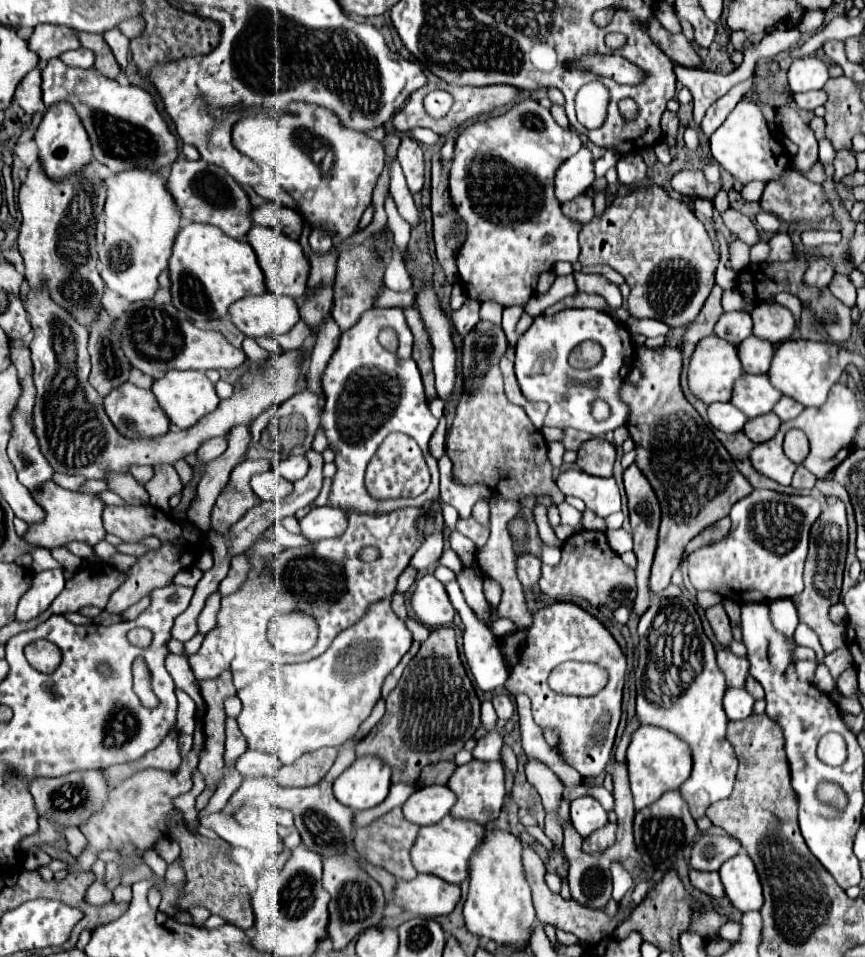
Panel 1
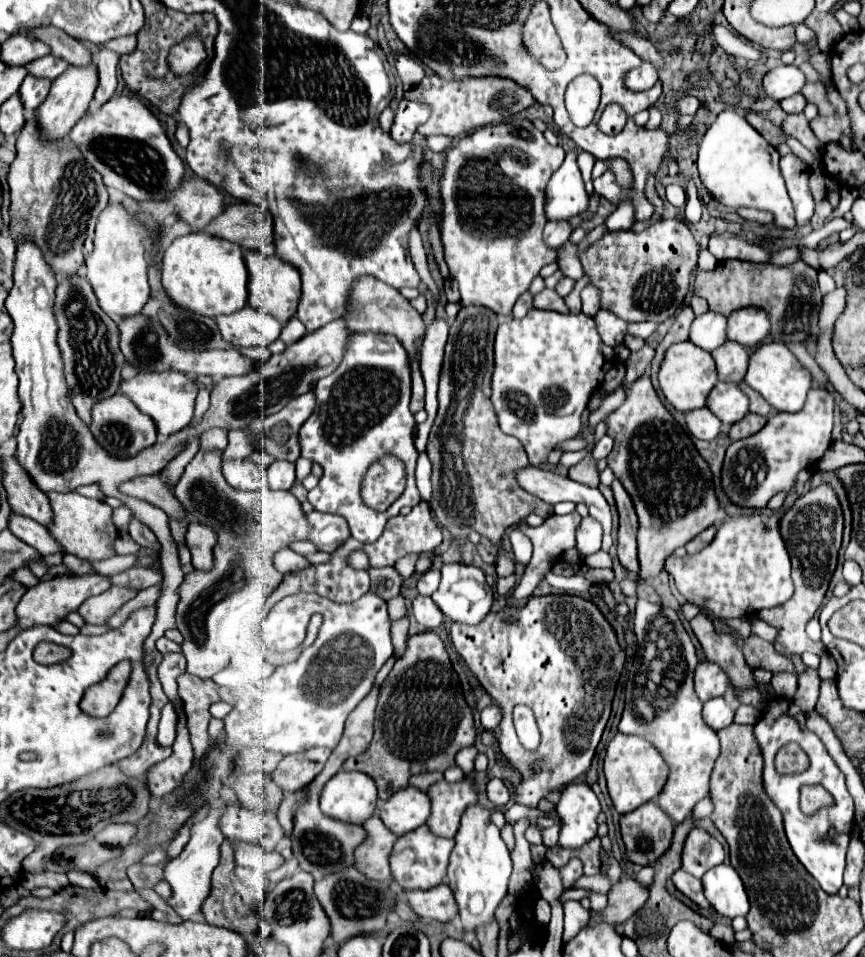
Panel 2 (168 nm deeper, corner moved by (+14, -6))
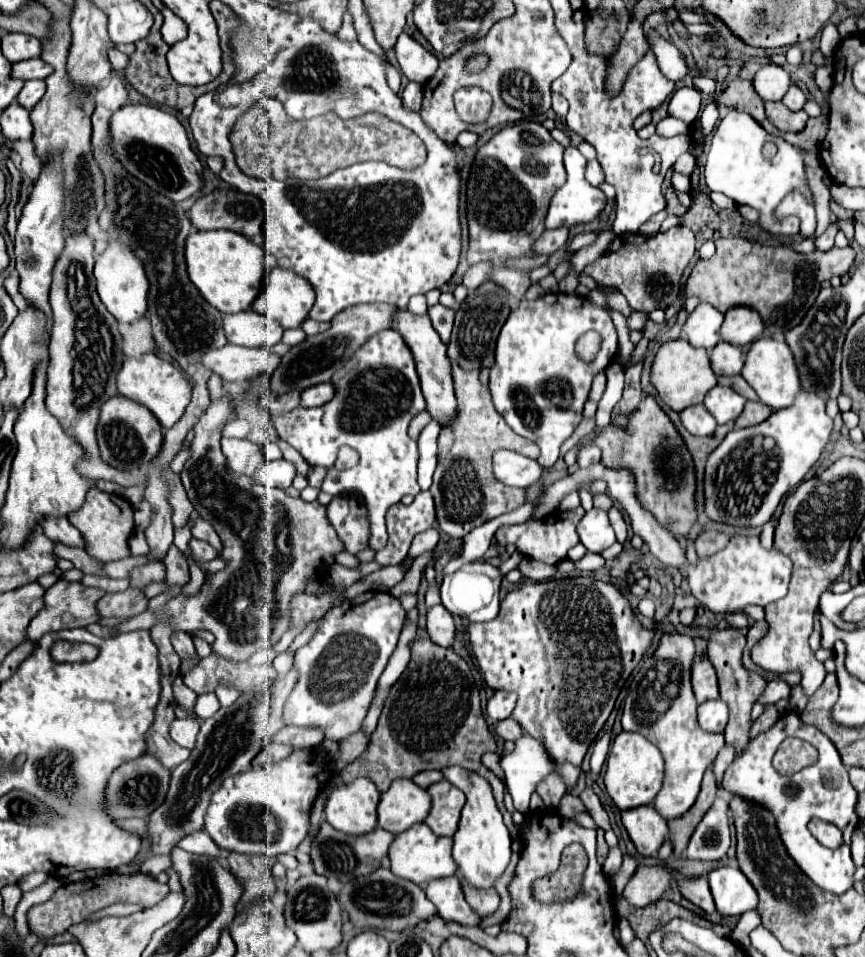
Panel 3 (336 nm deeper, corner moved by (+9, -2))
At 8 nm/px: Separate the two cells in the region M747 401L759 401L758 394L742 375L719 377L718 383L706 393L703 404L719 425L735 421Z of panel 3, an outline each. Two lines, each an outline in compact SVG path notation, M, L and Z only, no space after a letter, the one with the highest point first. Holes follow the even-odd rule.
M742 375L719 377L718 383L734 389L735 392L747 398L747 401L759 401L758 394L756 394L756 391L744 380Z
M717 383L712 390L706 393L703 404L714 416L719 425L735 421L746 405L747 398L735 392L734 389Z

